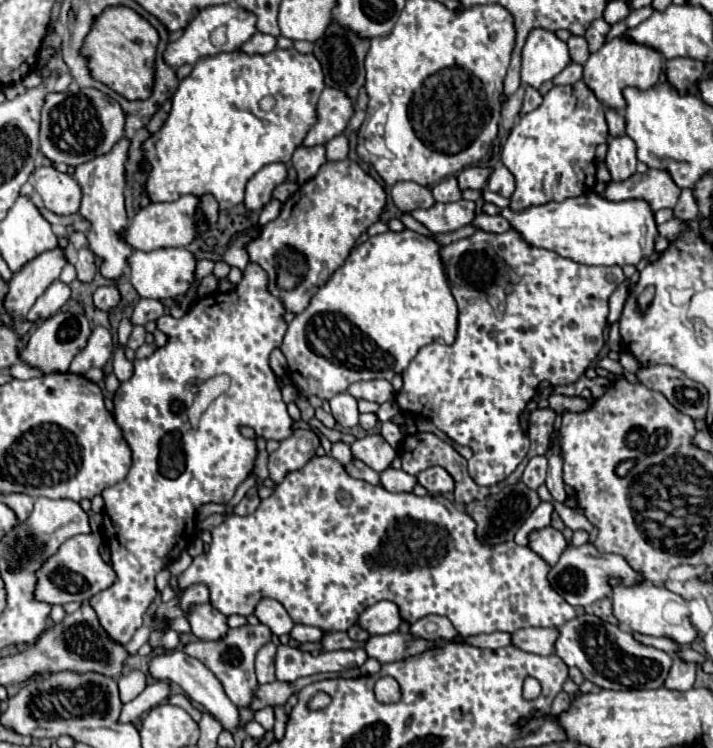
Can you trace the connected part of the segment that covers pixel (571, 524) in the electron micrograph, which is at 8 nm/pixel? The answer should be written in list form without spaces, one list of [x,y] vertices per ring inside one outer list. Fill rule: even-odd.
[[[553,501],[553,505],[565,526],[570,528],[572,531],[583,529],[590,533],[594,529],[594,526],[577,509],[566,511],[567,509],[565,505],[555,501]]]

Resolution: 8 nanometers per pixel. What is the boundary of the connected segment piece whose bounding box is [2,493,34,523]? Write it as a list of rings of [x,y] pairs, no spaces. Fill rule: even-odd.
[[[12,493],[12,495],[6,495],[2,497],[2,501],[16,513],[16,517],[24,523],[24,519],[28,519],[28,515],[32,513],[32,503],[34,499],[30,495],[24,495],[24,493]]]

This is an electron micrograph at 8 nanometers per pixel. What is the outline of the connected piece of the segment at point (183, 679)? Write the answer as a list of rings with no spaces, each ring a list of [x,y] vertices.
[[[174,649],[172,653],[160,653],[160,655],[154,655],[150,659],[150,665],[148,665],[148,671],[150,675],[156,679],[156,681],[170,681],[170,683],[178,683],[184,693],[198,705],[202,705],[208,713],[212,713],[224,729],[228,731],[234,731],[240,727],[240,721],[238,721],[238,709],[236,705],[226,697],[220,681],[194,657],[188,657],[182,649]]]

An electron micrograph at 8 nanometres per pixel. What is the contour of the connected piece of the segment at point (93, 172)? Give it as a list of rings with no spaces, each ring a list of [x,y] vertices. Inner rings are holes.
[[[122,139],[120,143],[114,145],[114,149],[106,155],[94,157],[92,161],[78,165],[74,179],[82,187],[82,211],[80,215],[90,223],[88,231],[88,247],[90,251],[102,261],[100,263],[100,273],[106,279],[118,281],[124,271],[128,269],[128,255],[132,255],[132,247],[128,247],[122,241],[122,231],[128,223],[126,211],[124,211],[124,163],[128,159],[128,139]]]

